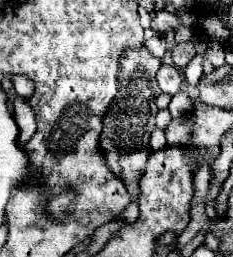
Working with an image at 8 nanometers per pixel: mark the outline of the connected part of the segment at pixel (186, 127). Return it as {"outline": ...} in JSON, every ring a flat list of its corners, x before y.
{"outline":[[190,114,178,118,178,120,172,120,170,126,166,128,166,140,168,144,186,144,190,140,190,134,192,134,192,128,194,128,194,120]]}

